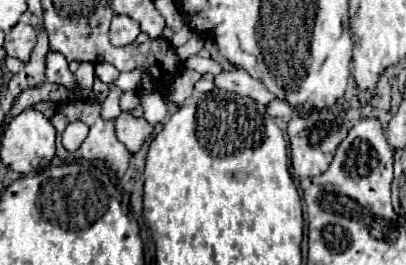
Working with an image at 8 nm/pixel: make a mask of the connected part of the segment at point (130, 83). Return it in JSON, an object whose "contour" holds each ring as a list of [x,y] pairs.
{"contour":[[[133,69],[133,71],[121,73],[119,79],[115,81],[115,85],[117,85],[121,91],[133,91],[133,89],[139,87],[139,81],[143,81],[143,73],[139,73],[139,69]]]}

